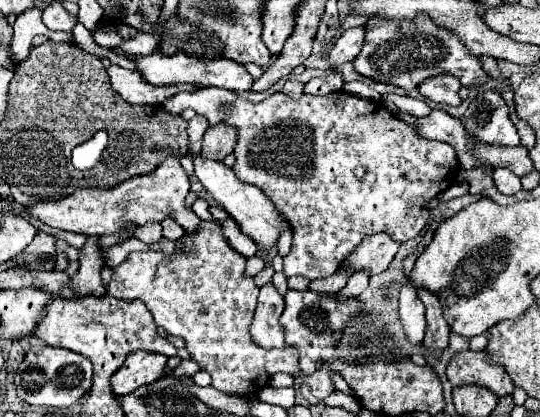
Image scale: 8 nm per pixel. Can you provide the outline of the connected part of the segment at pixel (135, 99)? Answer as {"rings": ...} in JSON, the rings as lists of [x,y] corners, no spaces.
{"rings":[[[111,65],[107,69],[111,87],[115,93],[119,93],[127,103],[143,103],[143,105],[157,105],[163,103],[165,99],[173,97],[179,91],[195,91],[199,89],[197,85],[173,85],[173,87],[157,87],[149,85],[143,81],[141,73],[137,71],[127,71],[117,65]]]}

